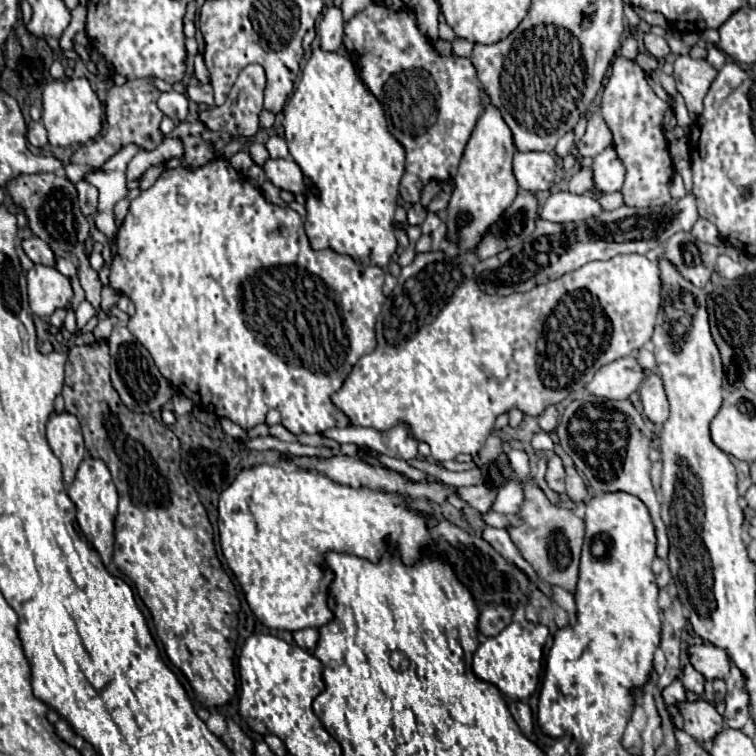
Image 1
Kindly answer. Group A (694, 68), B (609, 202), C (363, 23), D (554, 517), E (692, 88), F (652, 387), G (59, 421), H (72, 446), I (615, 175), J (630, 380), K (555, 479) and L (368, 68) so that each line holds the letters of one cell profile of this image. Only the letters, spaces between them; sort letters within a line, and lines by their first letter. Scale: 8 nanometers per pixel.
A E
B
C L
D
F
G H
I
J
K

